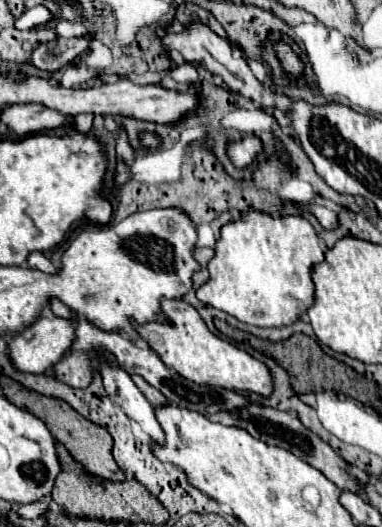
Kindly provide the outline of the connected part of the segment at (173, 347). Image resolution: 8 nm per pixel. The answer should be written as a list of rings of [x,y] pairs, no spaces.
[[[163,299],[161,307],[173,325],[147,323],[147,325],[137,325],[137,329],[141,337],[147,341],[147,345],[161,357],[161,361],[167,367],[175,369],[181,377],[199,385],[207,385],[207,387],[251,391],[261,397],[269,397],[273,393],[273,377],[267,365],[251,357],[247,351],[235,347],[233,343],[213,335],[207,329],[201,315],[189,303]]]

